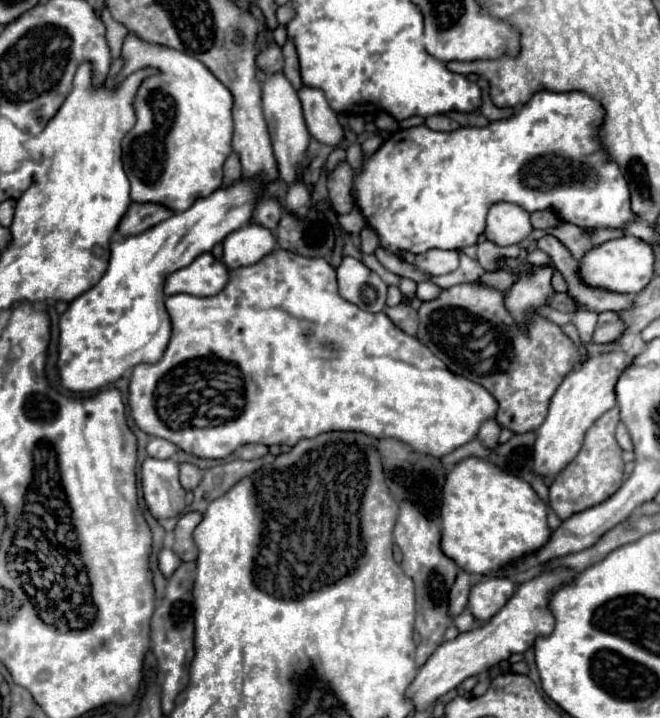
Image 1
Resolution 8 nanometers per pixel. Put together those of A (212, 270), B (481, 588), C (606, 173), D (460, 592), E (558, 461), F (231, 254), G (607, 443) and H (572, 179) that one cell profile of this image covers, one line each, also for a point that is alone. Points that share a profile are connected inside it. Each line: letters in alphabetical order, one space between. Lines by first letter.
A
B
C H
D
E
F
G

